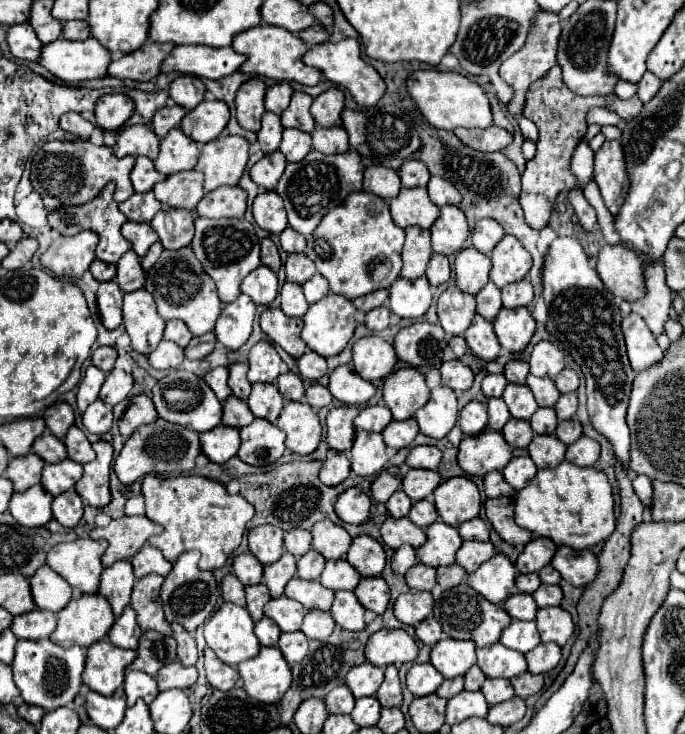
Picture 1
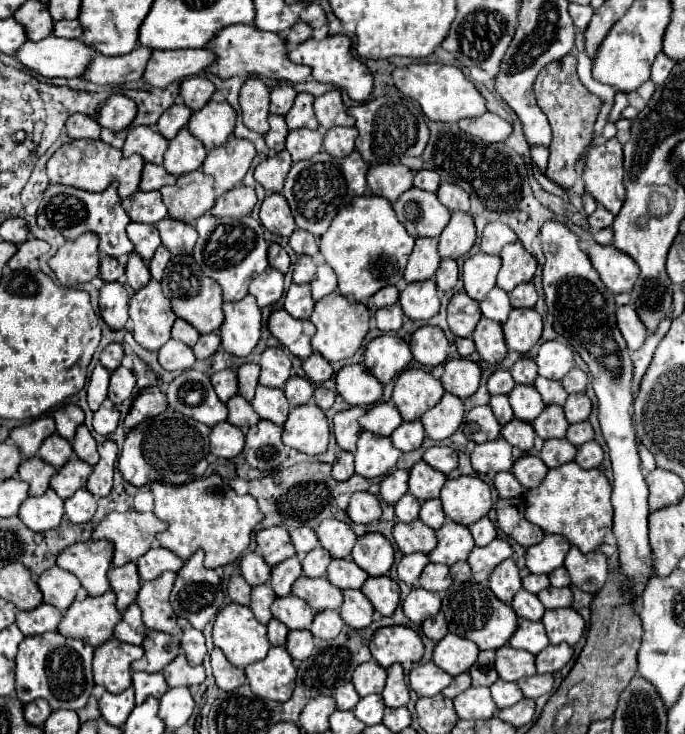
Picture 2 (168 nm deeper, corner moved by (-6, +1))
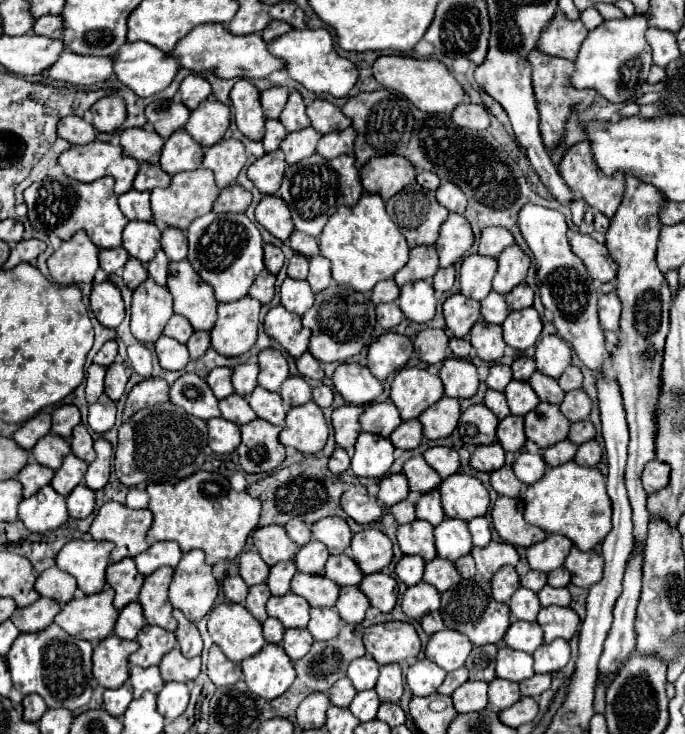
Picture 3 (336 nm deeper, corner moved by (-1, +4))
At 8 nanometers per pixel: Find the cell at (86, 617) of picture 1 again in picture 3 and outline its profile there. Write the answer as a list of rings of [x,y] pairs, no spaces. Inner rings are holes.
[[[112,588],[84,596],[80,600],[74,598],[62,606],[62,610],[54,618],[54,624],[58,624],[64,632],[76,638],[100,642],[114,632],[118,610],[114,608],[112,600]]]

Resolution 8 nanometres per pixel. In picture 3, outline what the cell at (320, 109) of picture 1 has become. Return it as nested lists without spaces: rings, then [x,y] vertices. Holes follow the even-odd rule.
[[[322,98],[314,100],[308,106],[306,114],[312,120],[312,128],[316,128],[322,134],[332,132],[332,130],[344,130],[352,124],[352,120],[348,116],[344,116],[338,106],[330,104],[328,100],[322,100]]]

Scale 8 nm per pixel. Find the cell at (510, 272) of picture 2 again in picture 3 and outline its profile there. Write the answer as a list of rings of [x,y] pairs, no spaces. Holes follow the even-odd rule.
[[[516,244],[508,246],[498,256],[498,270],[492,280],[494,290],[500,294],[508,294],[516,284],[524,282],[528,268],[530,268],[530,258],[520,248],[516,248]]]

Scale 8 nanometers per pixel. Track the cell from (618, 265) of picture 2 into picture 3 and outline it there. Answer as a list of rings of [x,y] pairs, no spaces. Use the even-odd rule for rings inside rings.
[[[574,234],[570,238],[570,246],[572,246],[572,252],[582,258],[582,262],[586,264],[586,268],[594,280],[598,280],[598,282],[616,280],[618,266],[610,258],[606,244],[600,244],[592,236],[586,236],[586,234]]]

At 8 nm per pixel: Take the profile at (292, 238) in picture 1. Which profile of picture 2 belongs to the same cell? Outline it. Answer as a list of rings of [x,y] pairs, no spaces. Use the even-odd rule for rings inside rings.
[[[295,229],[293,231],[293,235],[289,237],[289,245],[299,255],[311,255],[313,257],[319,251],[317,237],[311,235],[309,231],[301,231],[301,229]]]

